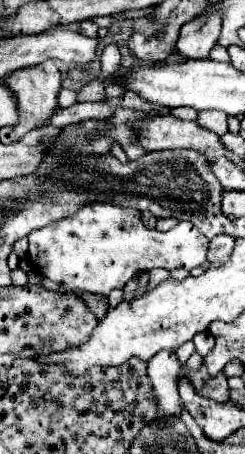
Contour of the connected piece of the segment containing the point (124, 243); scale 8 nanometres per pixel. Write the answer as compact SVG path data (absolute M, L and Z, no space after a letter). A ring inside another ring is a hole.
M106 202L88 204L69 218L33 230L27 240L33 270L61 282L61 292L83 290L101 296L107 296L113 288L123 288L135 274L157 266L193 270L205 264L209 248L209 240L191 222L181 222L169 232L159 232L143 226L139 210Z

